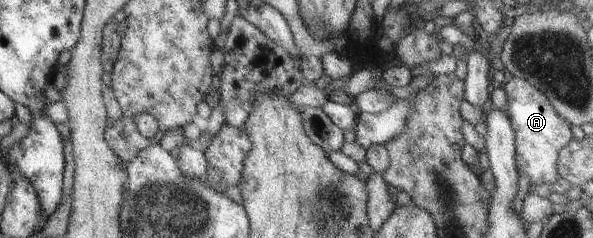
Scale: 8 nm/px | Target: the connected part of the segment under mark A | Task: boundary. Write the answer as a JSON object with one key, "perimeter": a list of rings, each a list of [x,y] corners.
{"perimeter":[[[513,77],[504,82],[506,112],[515,130],[517,171],[531,179],[531,185],[554,184],[559,178],[557,159],[559,150],[571,141],[572,125],[557,113],[548,97],[527,80]]]}

